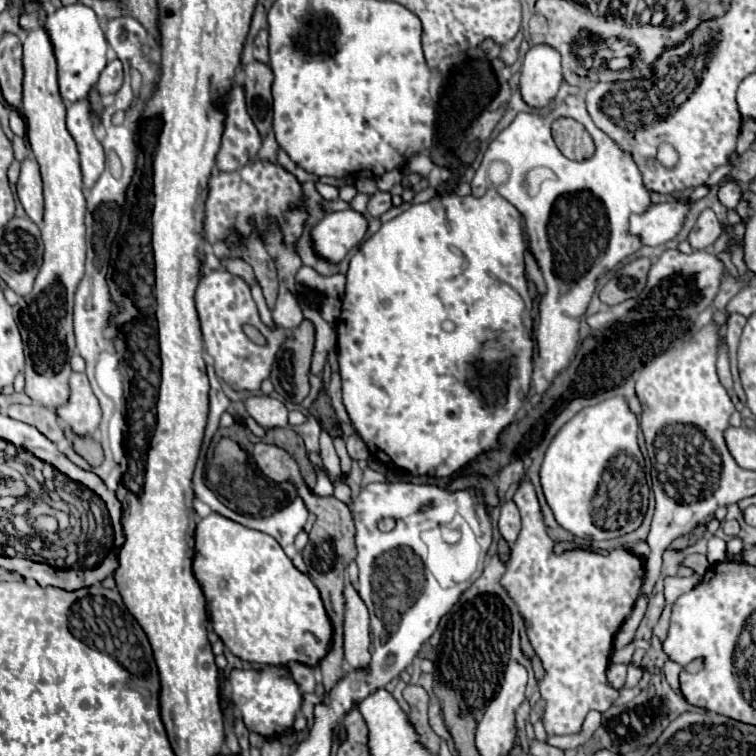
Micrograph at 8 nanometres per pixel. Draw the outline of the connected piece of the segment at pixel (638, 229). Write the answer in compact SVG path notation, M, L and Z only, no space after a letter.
M663 202L649 206L643 214L633 214L629 234L639 236L645 246L661 246L673 240L685 220L689 206L685 202Z

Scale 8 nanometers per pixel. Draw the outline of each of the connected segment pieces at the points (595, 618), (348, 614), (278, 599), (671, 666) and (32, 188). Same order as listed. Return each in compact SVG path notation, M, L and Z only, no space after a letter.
M527 480L519 486L513 496L523 520L521 534L511 548L511 560L507 562L507 570L501 578L501 586L507 590L509 598L517 604L519 614L525 620L527 638L545 668L545 676L539 684L541 696L545 698L545 714L543 726L549 736L553 734L575 734L581 730L581 724L589 710L607 712L611 704L619 698L619 690L609 688L607 668L613 654L613 638L625 618L629 618L635 600L641 594L643 578L645 578L645 560L633 554L629 548L617 548L609 554L597 554L585 548L573 548L563 554L553 554L551 538L545 532L543 514L533 490L533 484Z
M345 582L345 622L343 622L343 650L345 660L353 668L367 666L369 656L369 612L359 598L353 584Z
M211 514L197 522L193 572L203 588L213 630L243 662L261 666L299 662L317 668L331 652L333 626L319 590L293 566L275 538Z
M665 660L665 676L667 676L667 682L671 684L673 690L679 688L679 672L681 672L681 670L683 670L683 668L681 668L679 664L675 664L673 660Z
M33 158L21 162L21 176L17 182L17 196L27 212L27 216L41 226L43 222L43 194L41 194L41 176L39 166Z

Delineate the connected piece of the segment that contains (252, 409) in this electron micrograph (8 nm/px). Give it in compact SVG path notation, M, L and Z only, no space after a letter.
M249 396L245 400L247 414L263 428L285 428L287 408L271 396Z

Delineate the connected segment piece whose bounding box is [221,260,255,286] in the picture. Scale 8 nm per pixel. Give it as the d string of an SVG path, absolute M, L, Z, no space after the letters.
M221 260L221 262L227 266L227 270L229 270L231 274L235 274L235 276L243 278L249 286L253 286L253 284L255 284L253 268L251 268L245 260Z

